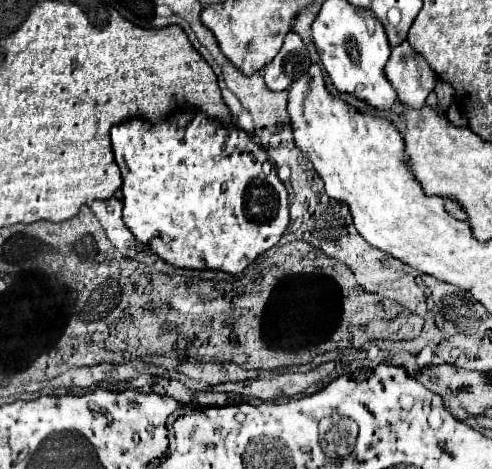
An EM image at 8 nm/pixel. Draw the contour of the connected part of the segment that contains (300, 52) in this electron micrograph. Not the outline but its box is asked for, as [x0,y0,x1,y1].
[263,32,311,92]

